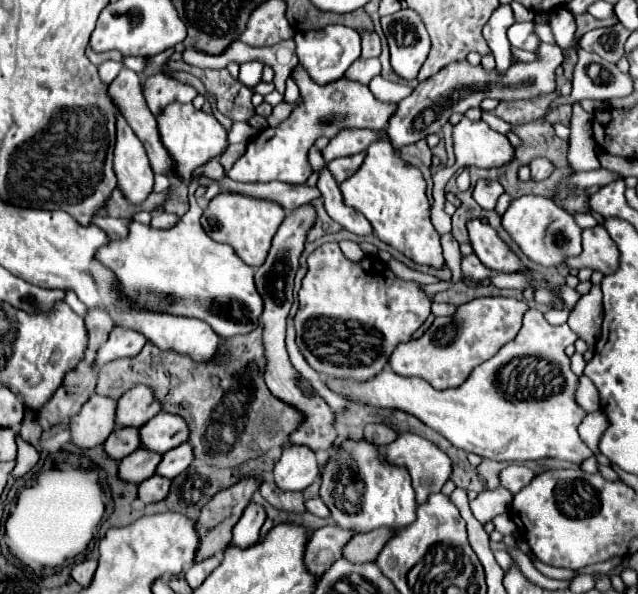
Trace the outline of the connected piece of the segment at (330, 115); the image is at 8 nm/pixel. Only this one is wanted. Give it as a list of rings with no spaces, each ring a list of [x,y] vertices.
[[[295,67],[291,77],[299,85],[301,101],[295,105],[293,113],[279,123],[277,127],[267,127],[257,133],[247,151],[235,161],[231,171],[227,173],[229,179],[239,183],[269,183],[269,181],[285,181],[285,183],[305,183],[311,175],[311,165],[307,161],[307,151],[315,143],[317,137],[335,137],[341,129],[359,127],[359,129],[385,129],[391,111],[397,105],[385,105],[377,101],[369,87],[347,77],[337,79],[335,83],[327,83],[327,87],[319,87],[313,79],[307,79],[307,71],[303,67]]]

